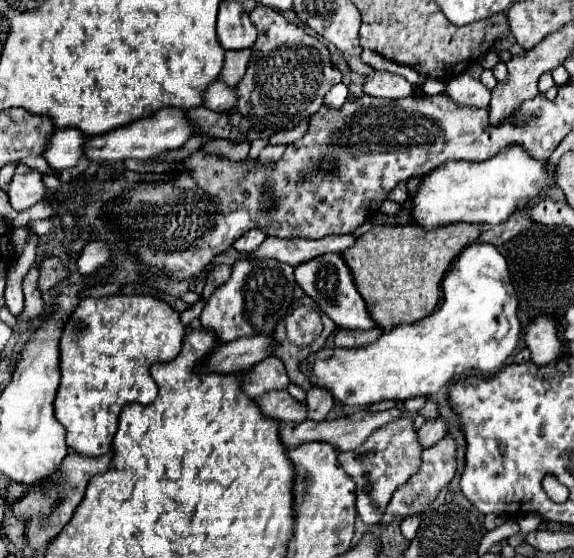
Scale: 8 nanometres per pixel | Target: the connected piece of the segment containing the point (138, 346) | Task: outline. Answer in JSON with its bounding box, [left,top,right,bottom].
[54,295,184,457]

